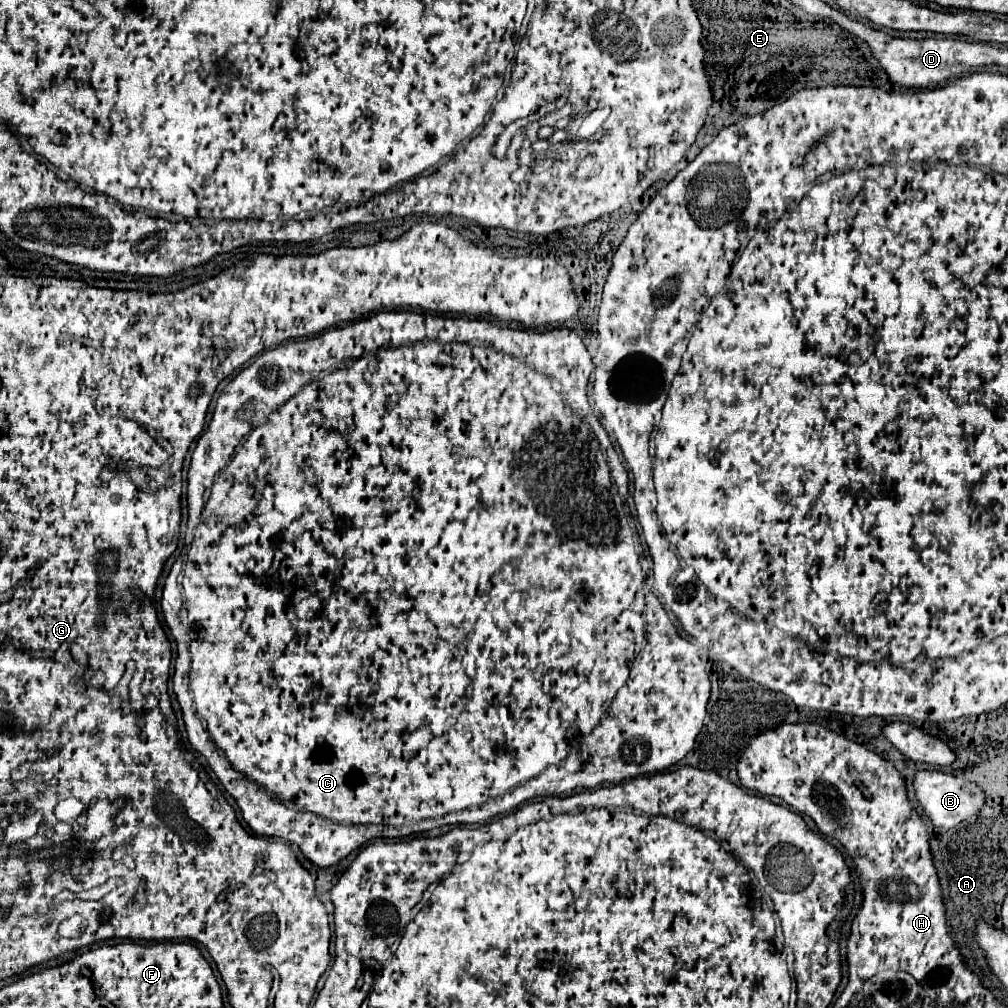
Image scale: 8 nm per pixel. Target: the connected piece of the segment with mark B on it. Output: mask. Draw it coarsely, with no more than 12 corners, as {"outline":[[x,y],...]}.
{"outline":[[918,771],[918,803],[934,827],[956,827],[984,805],[980,785]]}

